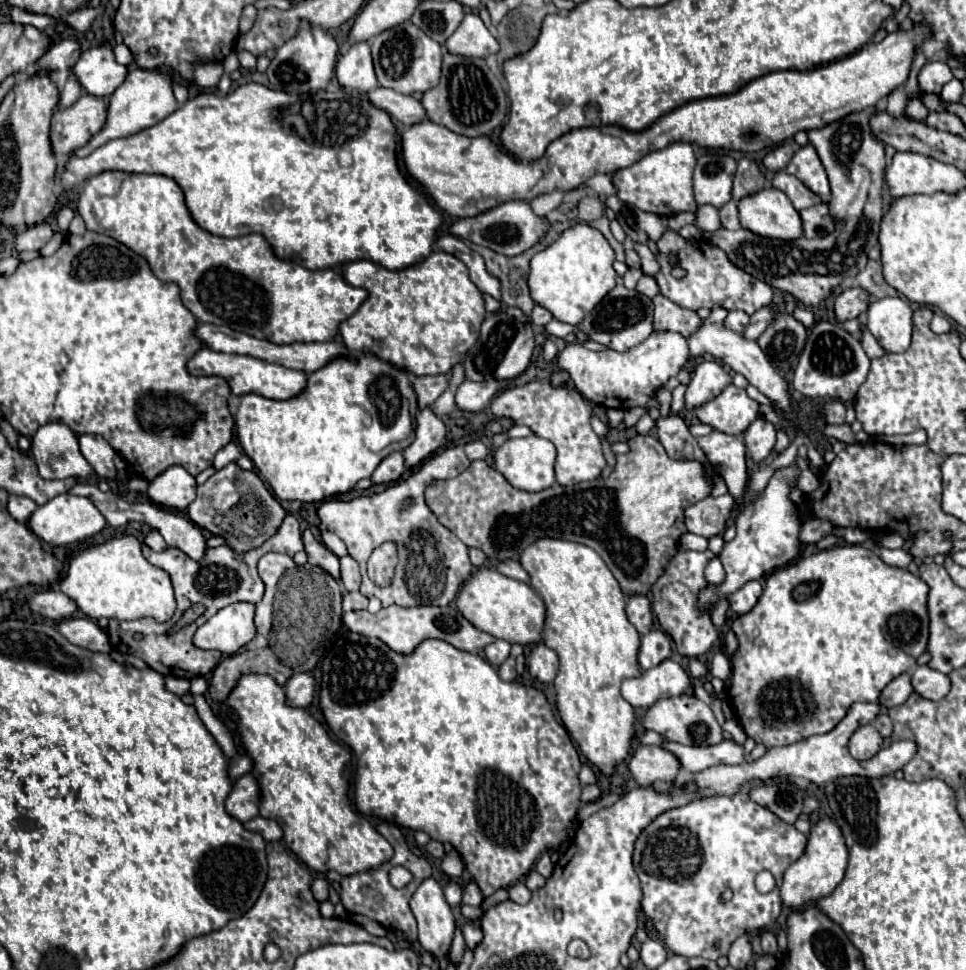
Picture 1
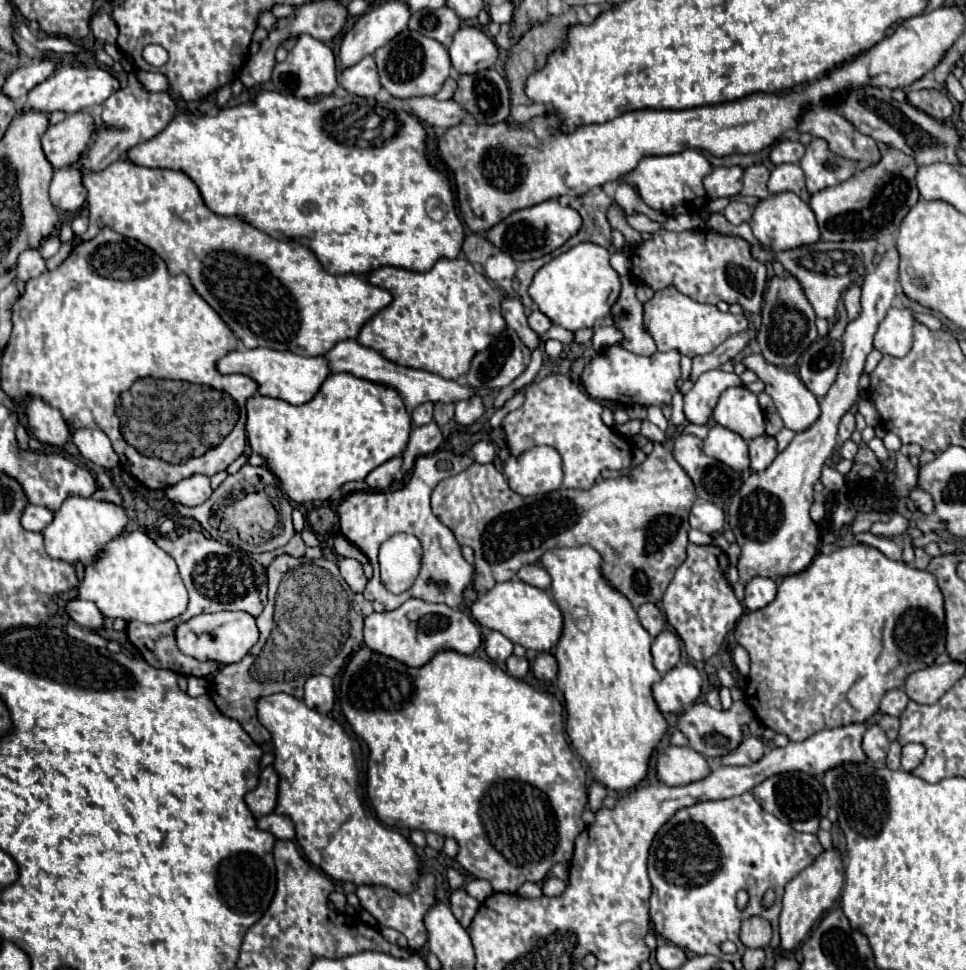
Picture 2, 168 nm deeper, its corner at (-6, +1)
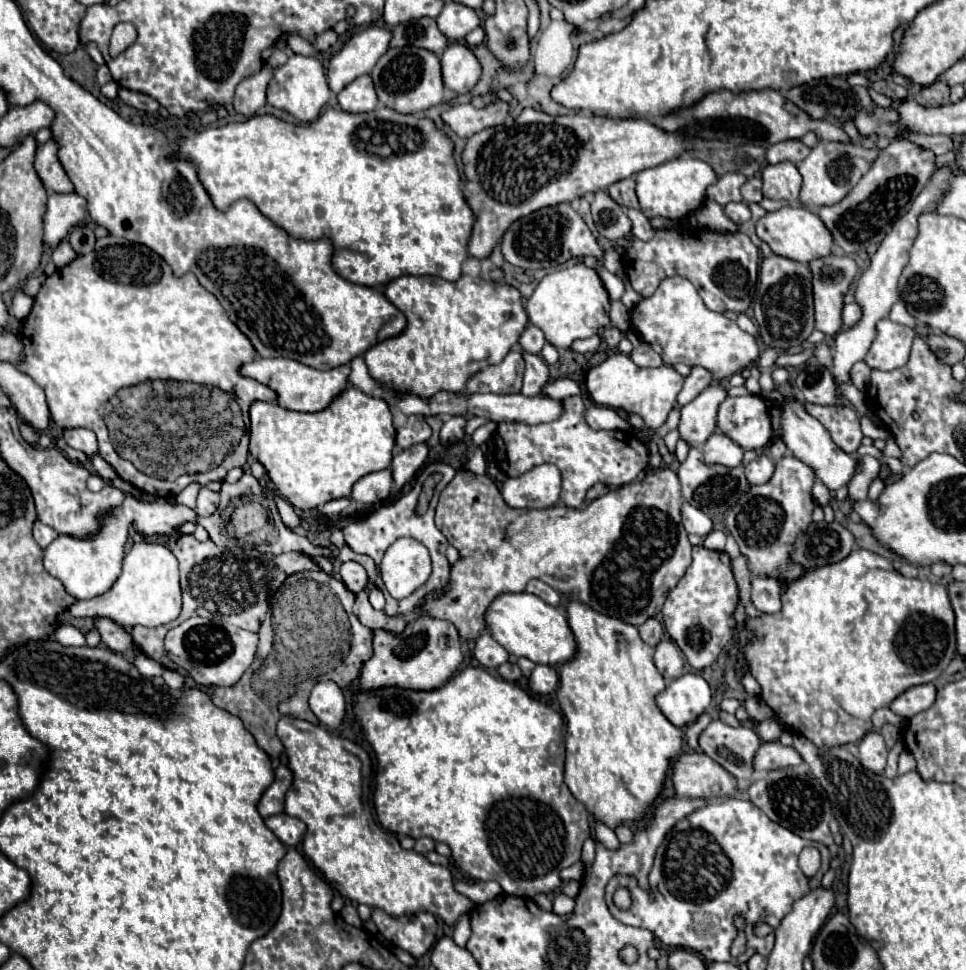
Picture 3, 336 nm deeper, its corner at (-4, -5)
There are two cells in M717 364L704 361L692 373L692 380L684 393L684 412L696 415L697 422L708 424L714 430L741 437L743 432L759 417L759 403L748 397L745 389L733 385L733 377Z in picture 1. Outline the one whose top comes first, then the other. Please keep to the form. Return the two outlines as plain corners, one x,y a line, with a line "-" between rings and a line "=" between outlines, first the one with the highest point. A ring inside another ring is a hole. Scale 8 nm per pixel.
704,361
692,373
692,380
684,393
684,412
692,413
695,408
710,402
723,392
729,384
733,384
733,377
717,364
=
729,384
716,398
692,411
697,422
714,430
741,437
759,417
759,403
748,397
745,389

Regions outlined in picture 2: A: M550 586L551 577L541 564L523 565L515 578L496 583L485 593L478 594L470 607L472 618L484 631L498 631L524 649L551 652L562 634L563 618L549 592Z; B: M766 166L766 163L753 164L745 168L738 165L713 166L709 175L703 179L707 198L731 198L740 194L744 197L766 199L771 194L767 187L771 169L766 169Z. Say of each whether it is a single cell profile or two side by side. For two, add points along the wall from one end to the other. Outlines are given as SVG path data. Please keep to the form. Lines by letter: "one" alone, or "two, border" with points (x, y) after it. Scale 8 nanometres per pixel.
A: two, border (515, 577), (532, 584), (548, 590)
B: two, border (743, 168), (741, 181), (740, 193)

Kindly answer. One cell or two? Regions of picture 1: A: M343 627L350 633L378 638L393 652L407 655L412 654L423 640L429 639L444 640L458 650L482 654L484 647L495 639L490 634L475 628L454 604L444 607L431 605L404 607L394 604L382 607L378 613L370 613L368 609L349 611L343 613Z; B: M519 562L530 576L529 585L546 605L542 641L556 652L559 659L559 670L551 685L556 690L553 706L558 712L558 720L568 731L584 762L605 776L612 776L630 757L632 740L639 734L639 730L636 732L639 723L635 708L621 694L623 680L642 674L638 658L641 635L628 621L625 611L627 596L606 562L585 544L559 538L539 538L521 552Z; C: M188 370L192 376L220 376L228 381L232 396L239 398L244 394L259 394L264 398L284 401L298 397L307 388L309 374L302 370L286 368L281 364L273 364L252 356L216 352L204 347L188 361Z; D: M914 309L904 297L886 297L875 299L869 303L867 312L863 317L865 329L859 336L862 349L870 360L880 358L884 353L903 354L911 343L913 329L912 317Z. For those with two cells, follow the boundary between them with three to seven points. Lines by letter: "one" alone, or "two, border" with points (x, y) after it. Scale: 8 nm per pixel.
A: one
B: one
C: one
D: two, border (865, 329), (868, 330), (885, 352)

